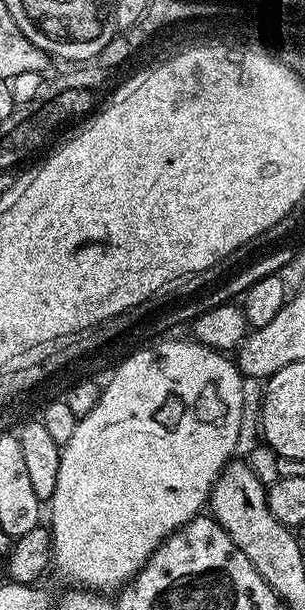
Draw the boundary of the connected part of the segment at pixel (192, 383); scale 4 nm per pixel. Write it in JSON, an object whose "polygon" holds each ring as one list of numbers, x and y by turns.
{"polygon":[[162,339,159,345,154,345,151,349,142,349,139,353,134,353,131,357,126,357,118,365,118,370,110,377,110,382,105,382,102,385,102,394,100,399,96,403,96,407,92,407,92,411,88,411,88,415,78,418,78,426,76,431,72,431,72,439,68,439,68,443,61,446,62,458,60,459,60,472,56,474,56,491,51,495,48,502,48,528,50,530,51,539,53,541,53,568,58,568,62,572,62,577,66,581,71,581,69,584,74,587,81,587,86,591,118,591,123,588,127,583,134,580,134,576,142,570,146,565,146,561,151,557,154,552,162,545,162,542,166,538,171,537,177,529,182,529,187,525,188,522,194,520,195,517,199,516,207,508,210,492,214,489,214,484,218,482,218,478,222,476,222,470,230,464,232,458,235,456,234,453,238,449,238,436,242,433,242,408,246,405,246,389,244,384,244,378,242,372,237,367,237,364,233,360,230,361,225,352,213,349,207,345,201,345,197,339,189,339,190,341,164,341,168,339]]}

